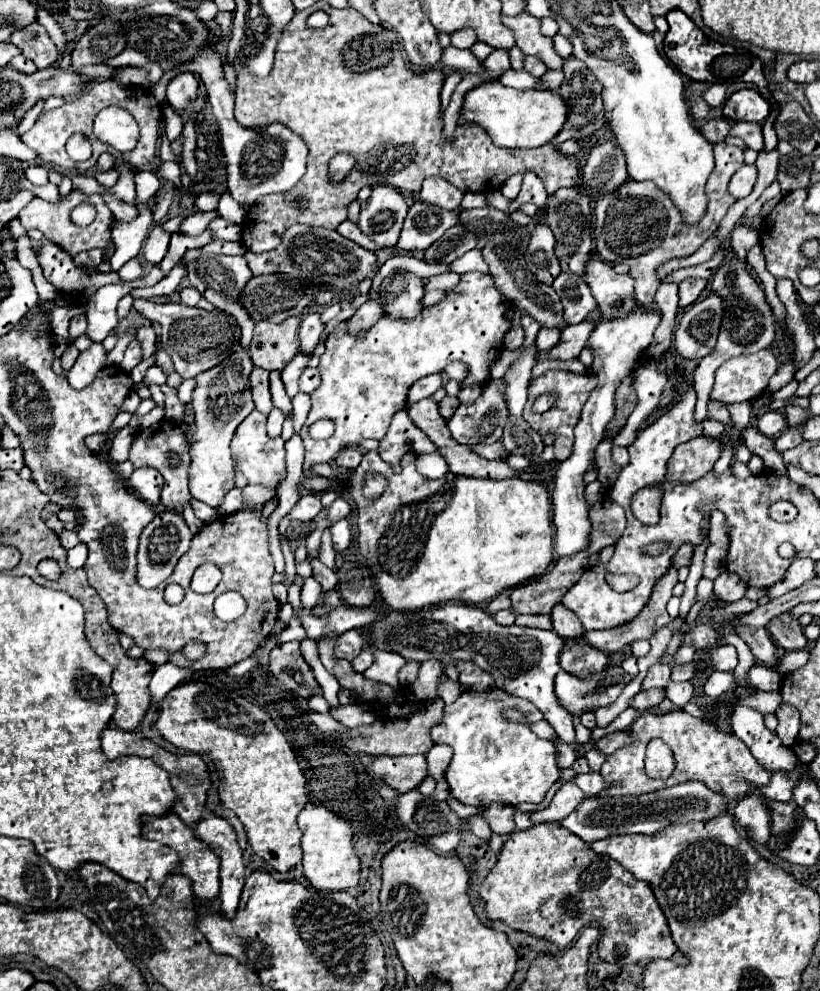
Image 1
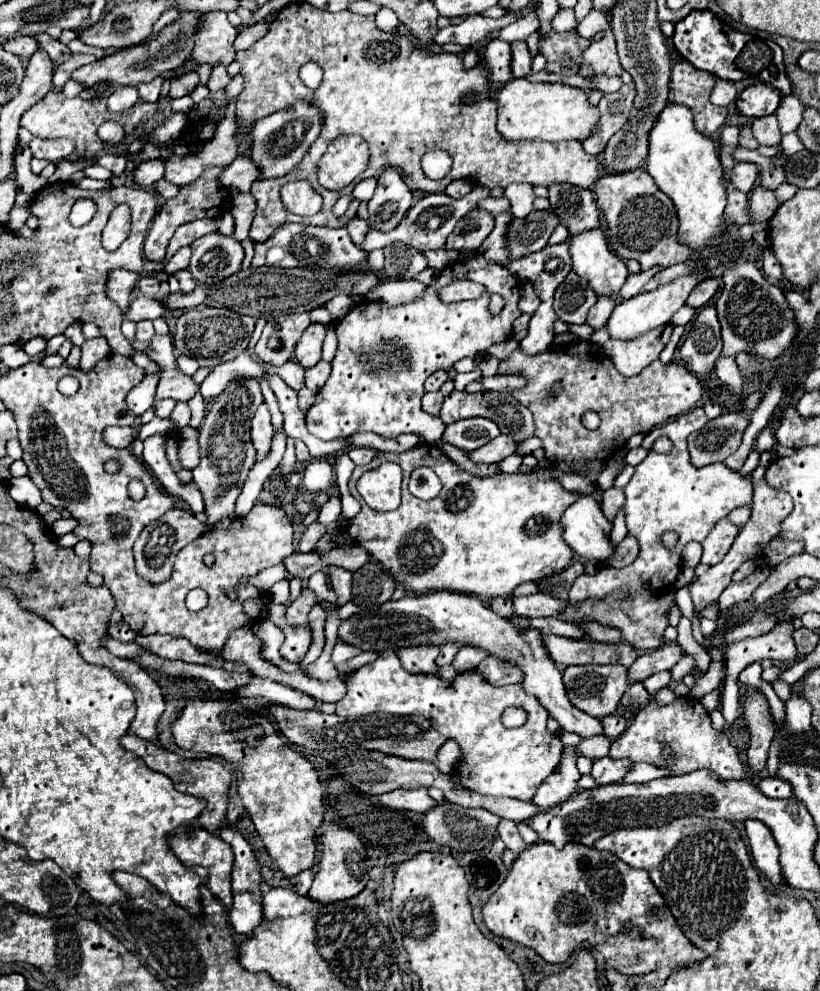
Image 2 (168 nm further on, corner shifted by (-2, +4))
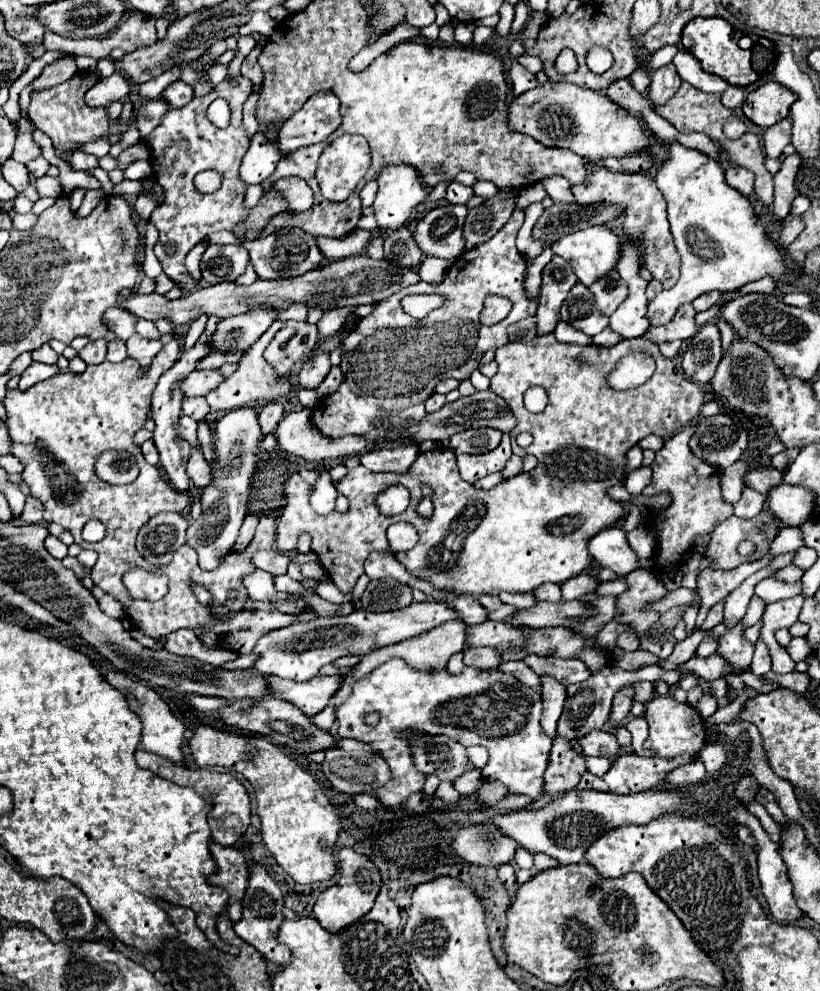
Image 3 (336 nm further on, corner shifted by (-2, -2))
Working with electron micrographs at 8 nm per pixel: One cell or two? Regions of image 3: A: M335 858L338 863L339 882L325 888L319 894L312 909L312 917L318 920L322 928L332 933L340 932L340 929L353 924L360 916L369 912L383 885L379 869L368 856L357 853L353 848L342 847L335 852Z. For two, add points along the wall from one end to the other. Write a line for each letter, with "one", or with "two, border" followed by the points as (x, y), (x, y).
A: one

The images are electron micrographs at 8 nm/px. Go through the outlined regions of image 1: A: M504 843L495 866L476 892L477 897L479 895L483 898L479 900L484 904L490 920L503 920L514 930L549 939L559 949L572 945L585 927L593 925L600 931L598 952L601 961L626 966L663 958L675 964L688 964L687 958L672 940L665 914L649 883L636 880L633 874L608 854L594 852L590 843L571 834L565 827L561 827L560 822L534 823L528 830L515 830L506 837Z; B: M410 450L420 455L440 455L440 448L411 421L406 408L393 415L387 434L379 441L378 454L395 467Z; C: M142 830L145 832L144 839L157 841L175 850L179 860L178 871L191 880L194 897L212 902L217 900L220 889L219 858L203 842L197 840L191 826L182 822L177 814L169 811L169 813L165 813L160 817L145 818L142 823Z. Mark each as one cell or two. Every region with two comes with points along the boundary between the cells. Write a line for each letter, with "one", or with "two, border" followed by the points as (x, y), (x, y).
A: one
B: one
C: one

